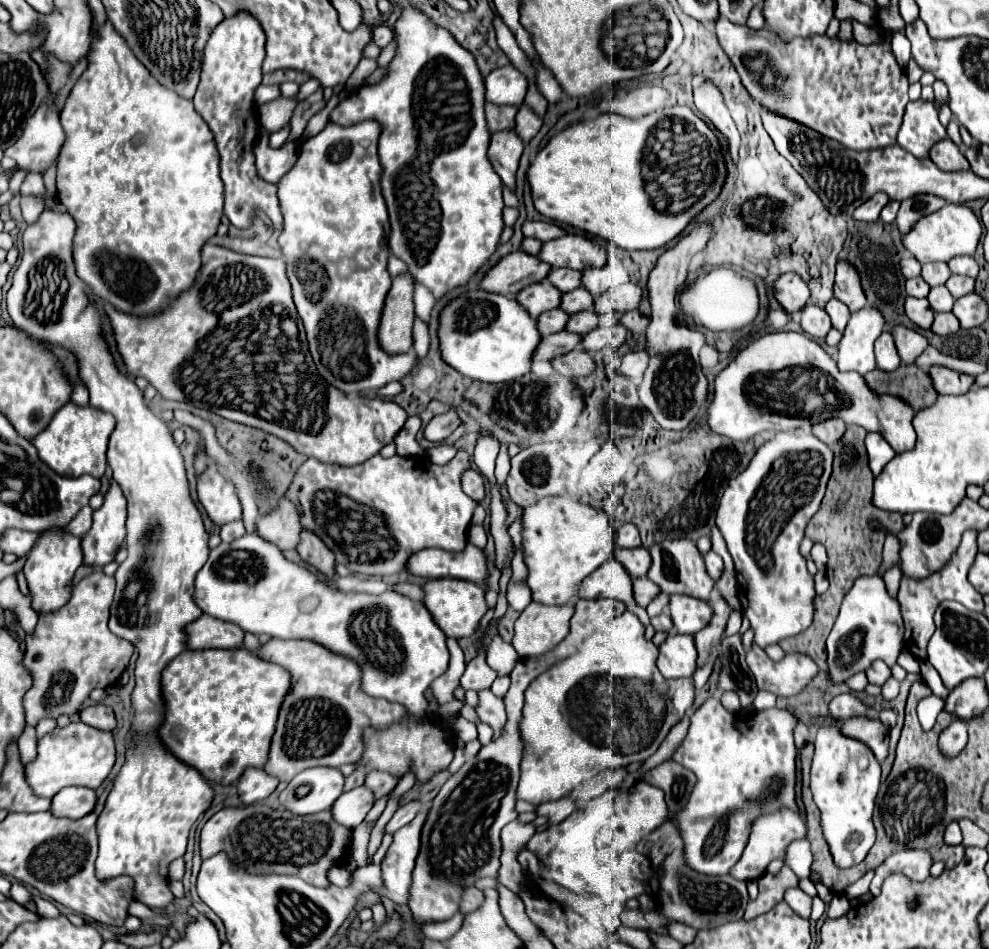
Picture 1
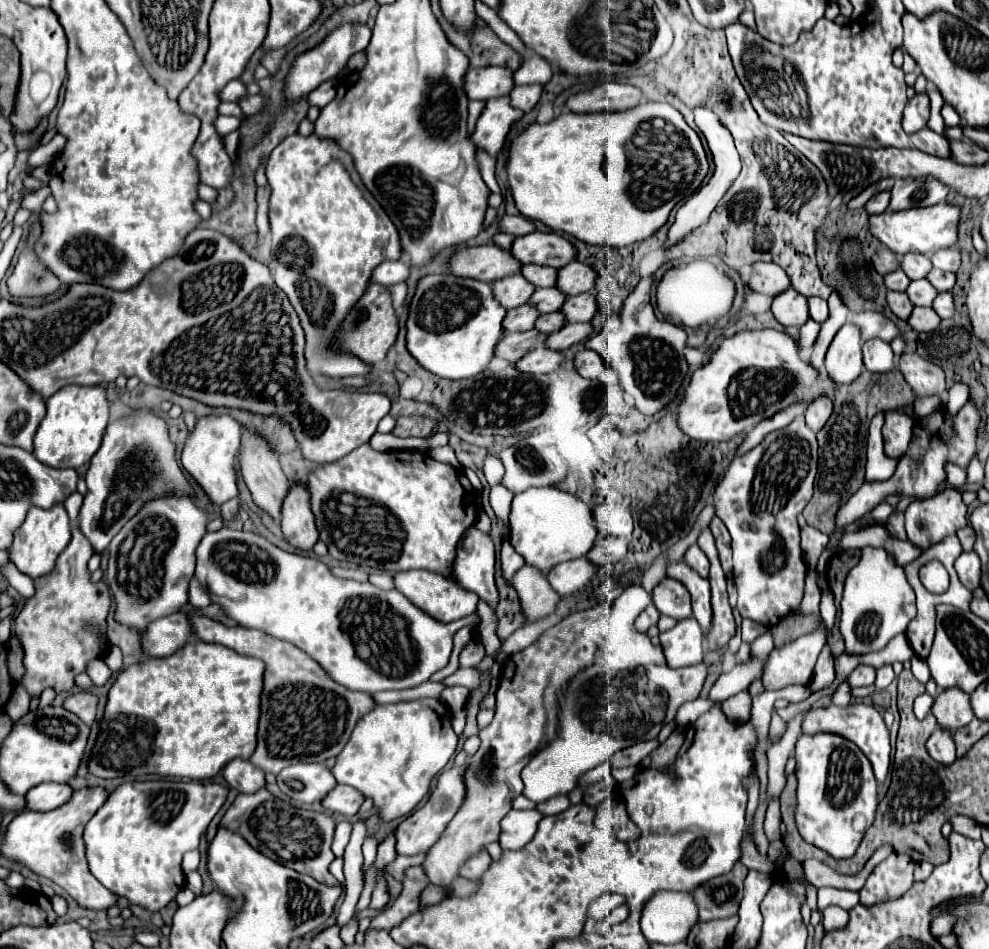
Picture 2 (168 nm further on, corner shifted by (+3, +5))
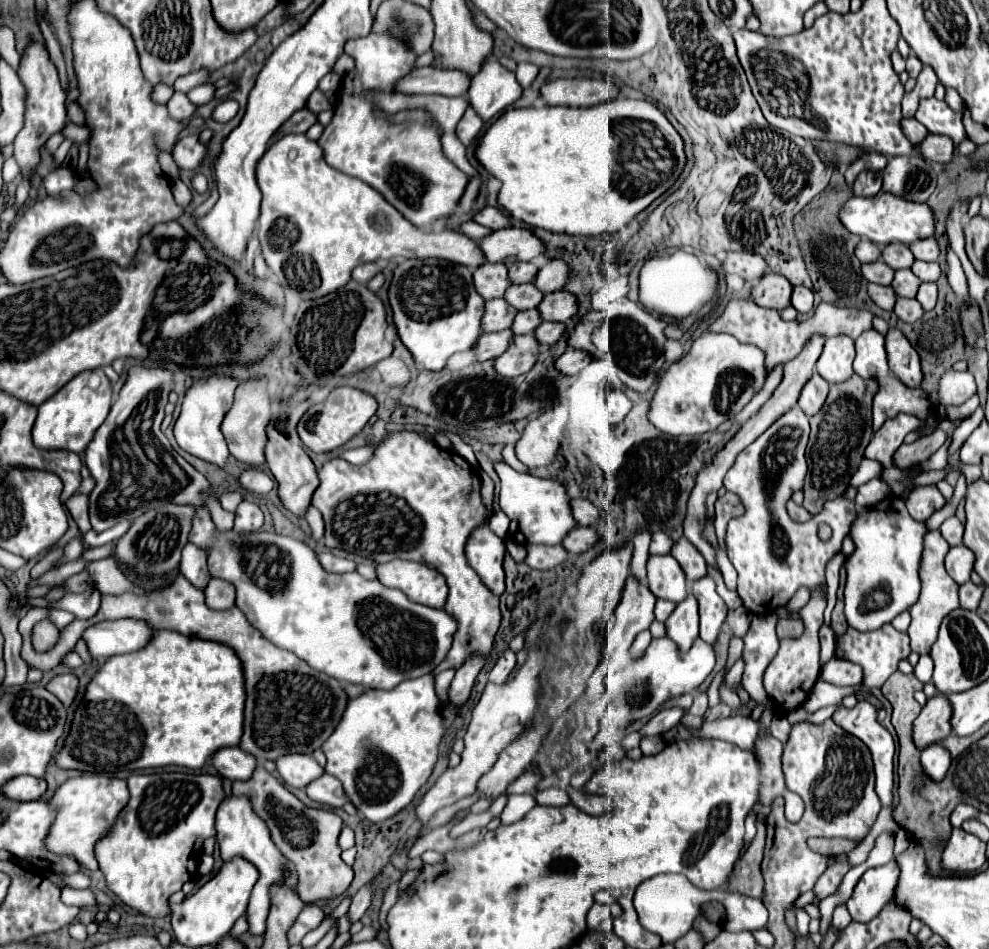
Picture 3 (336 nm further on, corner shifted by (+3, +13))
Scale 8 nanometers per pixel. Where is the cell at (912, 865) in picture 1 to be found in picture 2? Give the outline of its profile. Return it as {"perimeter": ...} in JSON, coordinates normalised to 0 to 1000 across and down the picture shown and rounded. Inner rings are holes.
{"perimeter":[[[902,899],[888,909],[880,920],[876,933],[870,937],[870,952],[886,952],[890,947],[904,947],[914,943],[924,930],[924,907],[914,899]]]}

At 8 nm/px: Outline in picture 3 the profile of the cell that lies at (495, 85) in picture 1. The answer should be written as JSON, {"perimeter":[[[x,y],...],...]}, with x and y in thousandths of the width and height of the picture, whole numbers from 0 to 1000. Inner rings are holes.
{"perimeter":[[[437,71],[419,73],[404,87],[400,87],[400,98],[445,98],[453,102],[471,100],[475,83],[465,75],[445,75]]]}

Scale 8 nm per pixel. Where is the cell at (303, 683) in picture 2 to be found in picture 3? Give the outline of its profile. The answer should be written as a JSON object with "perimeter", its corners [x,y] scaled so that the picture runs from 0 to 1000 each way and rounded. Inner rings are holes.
{"perimeter":[[[182,602],[178,604],[176,612],[170,619],[146,623],[146,627],[135,625],[123,625],[123,627],[103,627],[101,642],[93,652],[75,652],[71,659],[67,659],[61,665],[59,678],[49,686],[36,686],[32,682],[32,663],[36,656],[49,652],[51,640],[32,640],[22,652],[20,652],[20,667],[24,671],[22,692],[28,701],[49,707],[57,703],[77,675],[81,673],[83,665],[91,661],[93,656],[107,654],[107,652],[142,652],[148,654],[154,663],[174,663],[184,669],[196,669],[210,675],[220,675],[224,680],[231,680],[237,684],[241,694],[245,697],[247,707],[247,728],[249,728],[249,741],[247,741],[247,770],[243,777],[241,787],[253,796],[257,796],[261,802],[275,800],[279,802],[283,796],[291,793],[315,793],[317,789],[324,789],[324,785],[332,779],[332,774],[338,770],[338,766],[344,760],[344,753],[352,741],[350,730],[344,726],[344,720],[324,707],[315,707],[311,699],[301,694],[289,684],[281,684],[273,675],[269,675],[247,650],[247,646],[241,640],[229,642],[229,644],[216,644],[208,638],[206,623],[196,619]]]}

